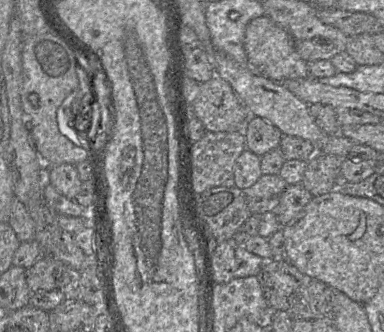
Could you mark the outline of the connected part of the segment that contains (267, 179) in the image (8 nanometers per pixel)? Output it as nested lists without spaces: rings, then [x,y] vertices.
[[[263,175],[244,195],[250,214],[273,212],[288,184],[279,175]]]

